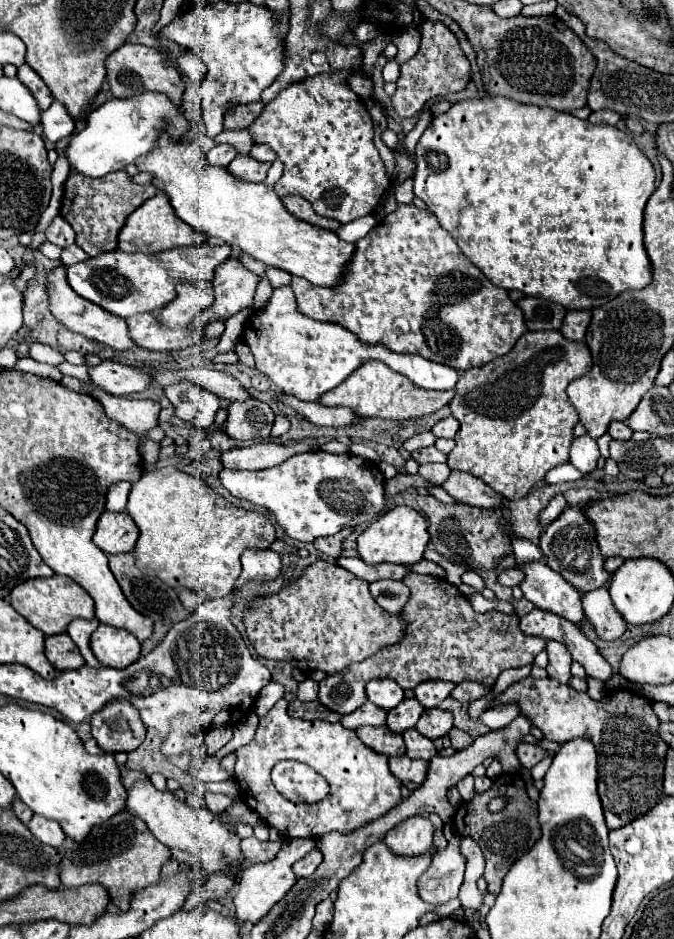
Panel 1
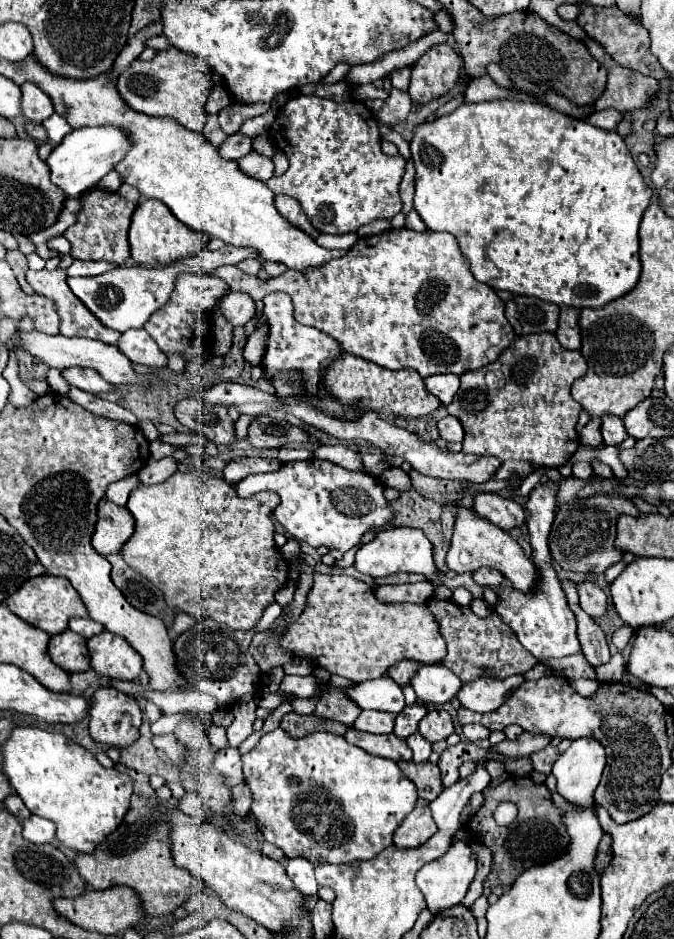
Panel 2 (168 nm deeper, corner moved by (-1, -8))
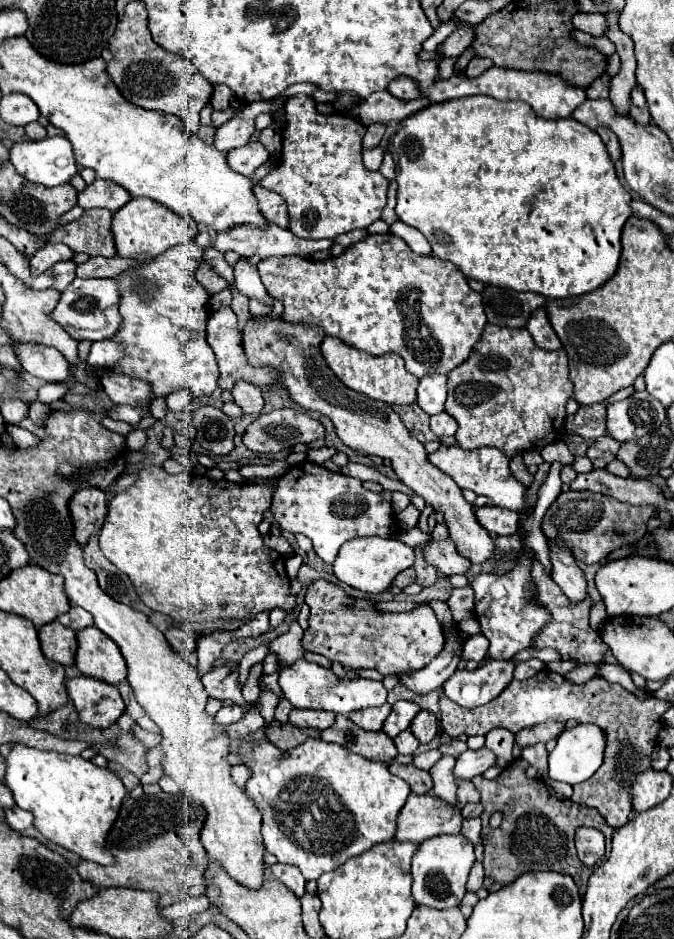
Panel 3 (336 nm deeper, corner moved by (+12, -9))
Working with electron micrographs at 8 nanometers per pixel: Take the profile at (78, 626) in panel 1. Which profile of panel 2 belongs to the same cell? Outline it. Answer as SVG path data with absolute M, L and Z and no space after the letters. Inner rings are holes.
M73 617L69 621L69 629L75 631L75 633L79 633L79 635L83 635L85 639L89 639L89 637L101 633L103 625L97 623L97 621L93 621L91 617Z

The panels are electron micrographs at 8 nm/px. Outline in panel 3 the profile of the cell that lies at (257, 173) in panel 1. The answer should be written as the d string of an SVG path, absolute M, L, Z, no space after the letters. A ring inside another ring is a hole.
M248 142L242 148L236 148L228 154L228 166L242 174L242 176L252 176L258 166L262 166L268 160L268 152L260 142Z

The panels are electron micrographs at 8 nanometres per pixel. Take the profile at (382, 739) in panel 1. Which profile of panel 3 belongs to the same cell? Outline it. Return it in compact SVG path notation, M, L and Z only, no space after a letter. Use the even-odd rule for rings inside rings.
M336 716L334 726L322 730L320 736L324 742L334 742L346 746L350 752L356 752L368 760L392 762L398 756L398 750L390 736L380 732L366 732L352 724L346 716Z

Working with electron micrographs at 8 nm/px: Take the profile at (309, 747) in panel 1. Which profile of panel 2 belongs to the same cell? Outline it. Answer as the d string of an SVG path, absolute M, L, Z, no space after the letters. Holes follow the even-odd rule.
M281 727L271 731L271 733L265 733L259 743L255 745L253 751L249 751L247 755L243 755L243 773L245 773L245 781L249 783L251 787L251 793L253 793L253 805L251 805L251 813L259 819L259 825L261 825L261 831L263 831L263 837L277 845L279 849L285 851L285 855L289 859L293 857L303 857L311 863L353 863L353 861L363 861L363 859L373 859L379 851L383 851L385 847L393 845L393 833L395 829L401 825L401 821L413 811L413 807L417 805L417 787L411 779L407 779L401 769L397 767L395 761L391 759L385 759L385 757L375 757L367 751L361 751L361 747L355 747L355 745L349 745L341 735L333 735L333 733L323 733L323 731L317 731L309 737L303 737L303 739L293 739L289 737ZM335 829L335 847L319 847L319 843L313 839L313 833L317 833L317 837L327 837L329 831Z

